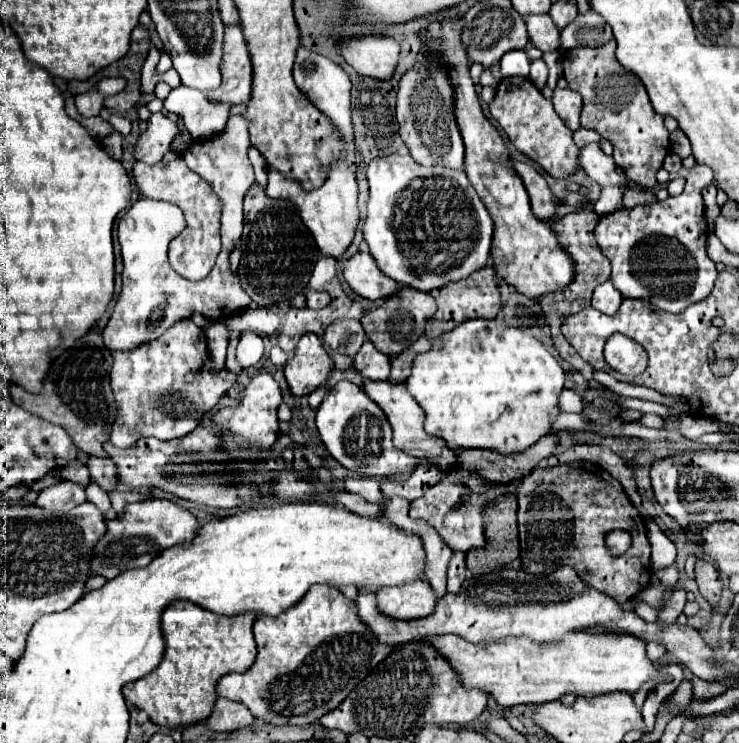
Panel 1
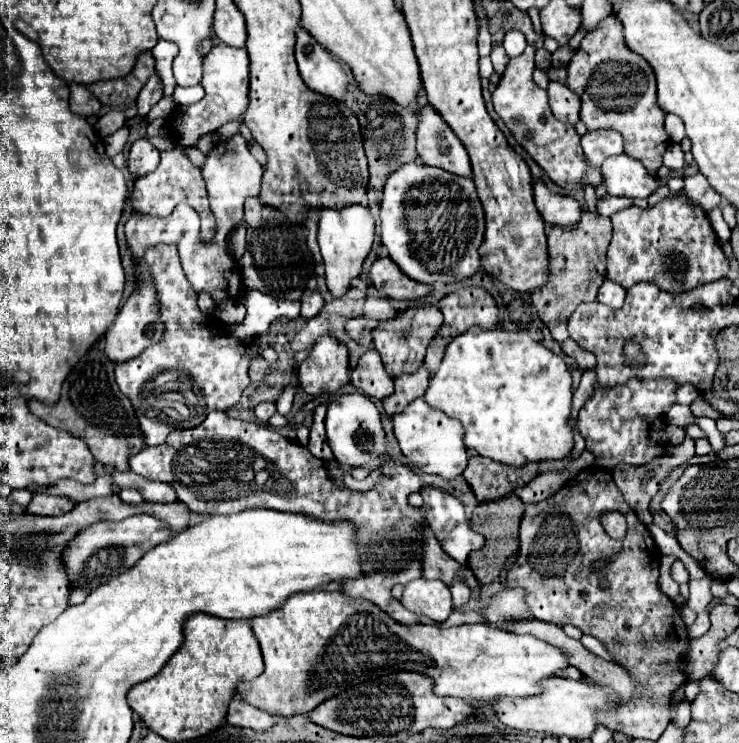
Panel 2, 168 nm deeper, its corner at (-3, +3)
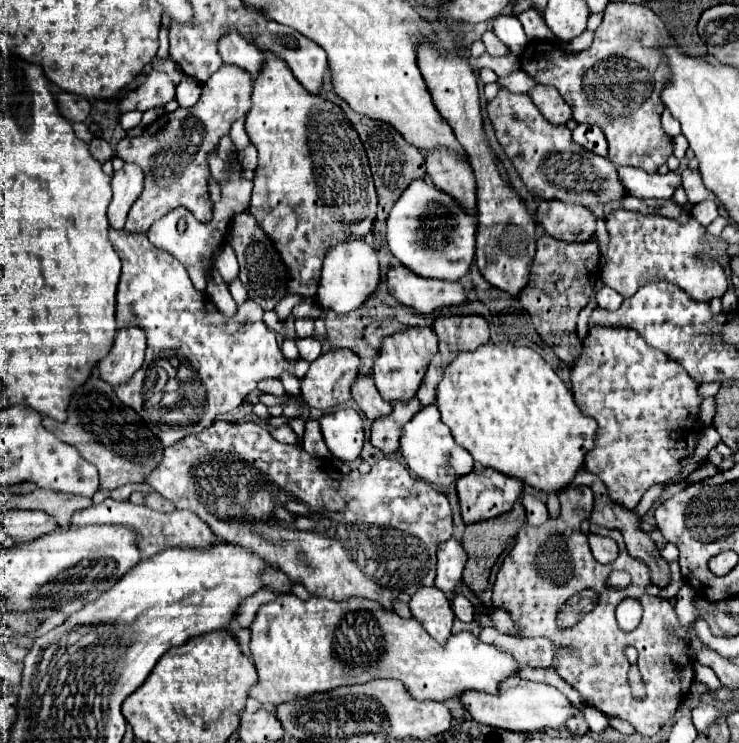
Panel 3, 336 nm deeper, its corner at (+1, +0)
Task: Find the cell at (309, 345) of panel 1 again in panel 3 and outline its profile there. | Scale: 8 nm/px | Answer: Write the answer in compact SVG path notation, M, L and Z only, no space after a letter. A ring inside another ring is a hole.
M336 348L336 350L328 350L328 352L320 354L320 358L316 358L316 362L310 364L310 370L300 380L300 386L302 386L300 400L304 404L308 404L310 408L318 408L318 410L330 410L334 406L348 402L350 386L356 380L358 366L360 366L360 358L348 348Z

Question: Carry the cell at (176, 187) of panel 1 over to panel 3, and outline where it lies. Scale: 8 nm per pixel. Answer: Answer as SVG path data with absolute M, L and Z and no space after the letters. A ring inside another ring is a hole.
M222 64L216 74L202 86L202 96L192 108L178 108L172 114L162 114L138 138L122 138L116 146L116 156L124 162L136 162L144 170L144 190L132 204L124 230L146 232L156 220L170 210L184 206L196 220L212 218L212 200L208 196L208 152L218 148L218 140L230 132L230 126L250 110L252 76L238 66Z

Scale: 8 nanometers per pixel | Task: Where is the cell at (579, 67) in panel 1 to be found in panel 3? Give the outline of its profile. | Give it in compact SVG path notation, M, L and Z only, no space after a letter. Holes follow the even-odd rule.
M610 2L590 48L578 54L566 54L546 40L528 42L520 64L538 84L550 84L560 92L578 124L598 124L602 128L612 164L634 166L654 174L672 154L672 138L660 126L660 114L664 110L660 90L668 76L668 66L658 46L668 42L672 38L664 22L648 6Z

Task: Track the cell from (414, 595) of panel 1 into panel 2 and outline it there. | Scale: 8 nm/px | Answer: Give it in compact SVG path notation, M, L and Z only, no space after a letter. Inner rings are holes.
M420 577L404 587L402 605L414 613L430 617L436 623L444 623L452 611L452 597L448 585L442 581Z

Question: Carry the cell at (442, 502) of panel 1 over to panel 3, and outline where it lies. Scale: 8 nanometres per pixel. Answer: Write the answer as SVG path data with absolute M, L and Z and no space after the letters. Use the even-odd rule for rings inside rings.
M452 536L448 542L438 546L438 574L436 574L436 588L444 594L452 596L456 582L462 578L462 570L466 564L466 554L460 542Z

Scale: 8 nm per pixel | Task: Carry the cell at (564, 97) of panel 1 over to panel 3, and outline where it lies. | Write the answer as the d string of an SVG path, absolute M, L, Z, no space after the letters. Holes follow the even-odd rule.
M538 84L534 90L528 92L536 108L542 112L542 116L552 124L566 124L572 118L570 106L564 102L564 98L558 94L554 86Z

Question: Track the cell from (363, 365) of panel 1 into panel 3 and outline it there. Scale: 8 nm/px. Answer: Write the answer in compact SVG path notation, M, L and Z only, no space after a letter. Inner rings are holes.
M370 374L356 378L356 382L352 384L352 398L358 402L360 410L370 420L376 420L378 416L392 412L392 404L384 402L384 398L380 398L380 392L376 390L374 378Z

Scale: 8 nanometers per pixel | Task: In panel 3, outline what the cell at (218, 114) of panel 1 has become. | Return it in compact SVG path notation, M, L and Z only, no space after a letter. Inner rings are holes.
M184 76L182 82L176 86L176 100L180 106L190 108L198 102L200 92L202 92L202 82L196 82L196 78Z

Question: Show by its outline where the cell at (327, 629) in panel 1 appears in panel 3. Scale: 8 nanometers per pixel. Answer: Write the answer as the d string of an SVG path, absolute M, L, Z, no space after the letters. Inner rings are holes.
M284 594L274 602L260 606L252 626L250 626L250 650L252 660L258 668L258 682L250 688L250 696L256 698L262 706L276 708L284 702L292 702L292 698L308 698L308 694L328 692L338 686L348 684L364 684L376 678L396 678L400 680L414 698L418 700L436 700L444 702L448 698L460 698L468 690L480 690L488 694L500 692L500 682L510 678L518 672L518 660L494 646L482 642L472 632L458 632L448 638L446 644L438 644L416 618L404 620L394 612L386 612L378 602L364 600L364 598L348 598L344 602L334 602L328 598L312 596L310 600L300 600L294 594ZM320 628L332 628L320 640ZM334 628L350 628L354 634L362 634L366 640L346 638L342 634L334 634Z

